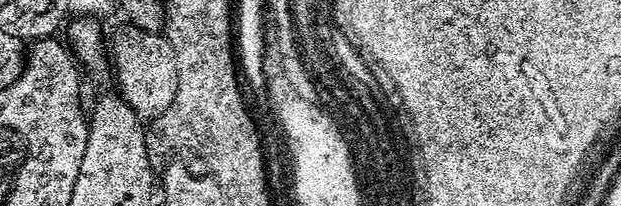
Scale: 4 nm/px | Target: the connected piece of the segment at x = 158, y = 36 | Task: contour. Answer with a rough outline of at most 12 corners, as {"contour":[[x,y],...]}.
{"contour":[[128,24],[109,37],[118,96],[141,119],[177,95],[163,33]]}

